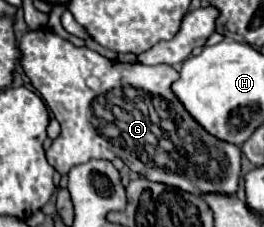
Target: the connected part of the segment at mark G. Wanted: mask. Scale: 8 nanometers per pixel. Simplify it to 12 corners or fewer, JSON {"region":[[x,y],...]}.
{"region":[[48,28],[20,66],[60,122],[62,176],[120,158],[146,180],[236,192],[240,148],[170,92]]}

